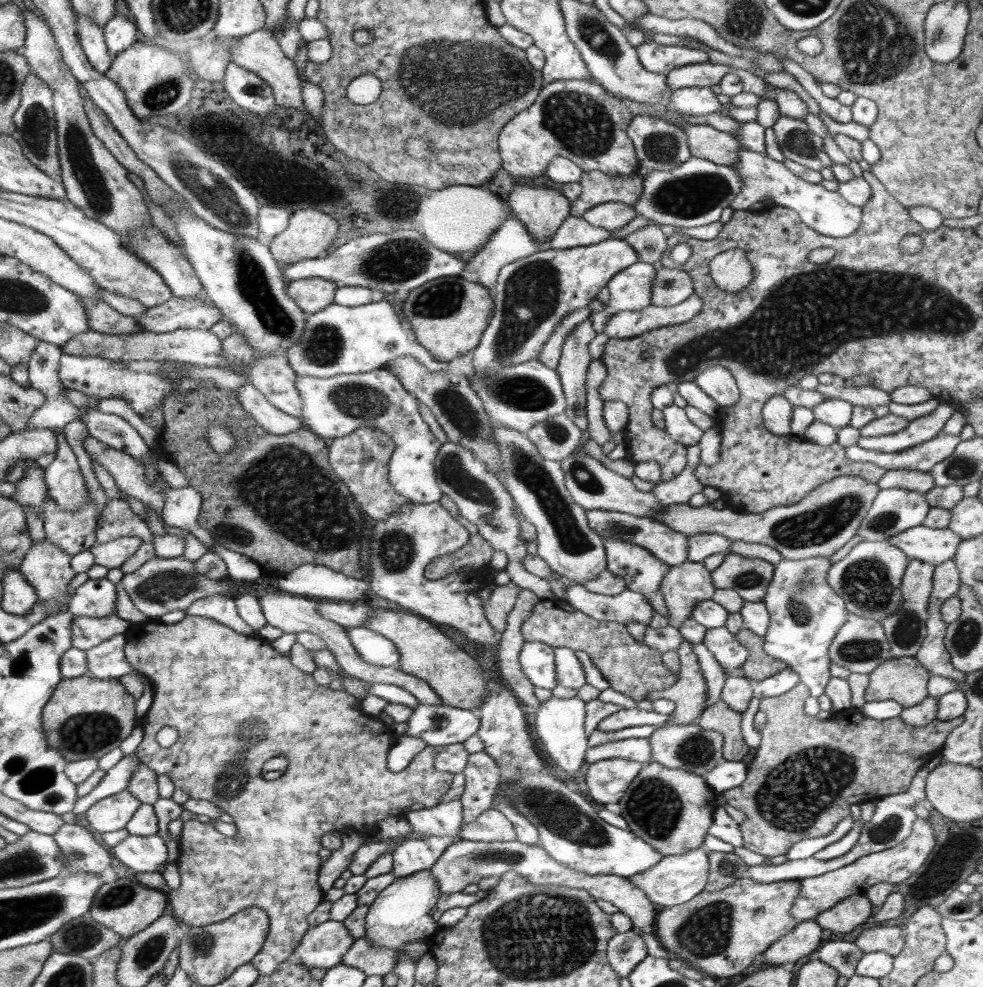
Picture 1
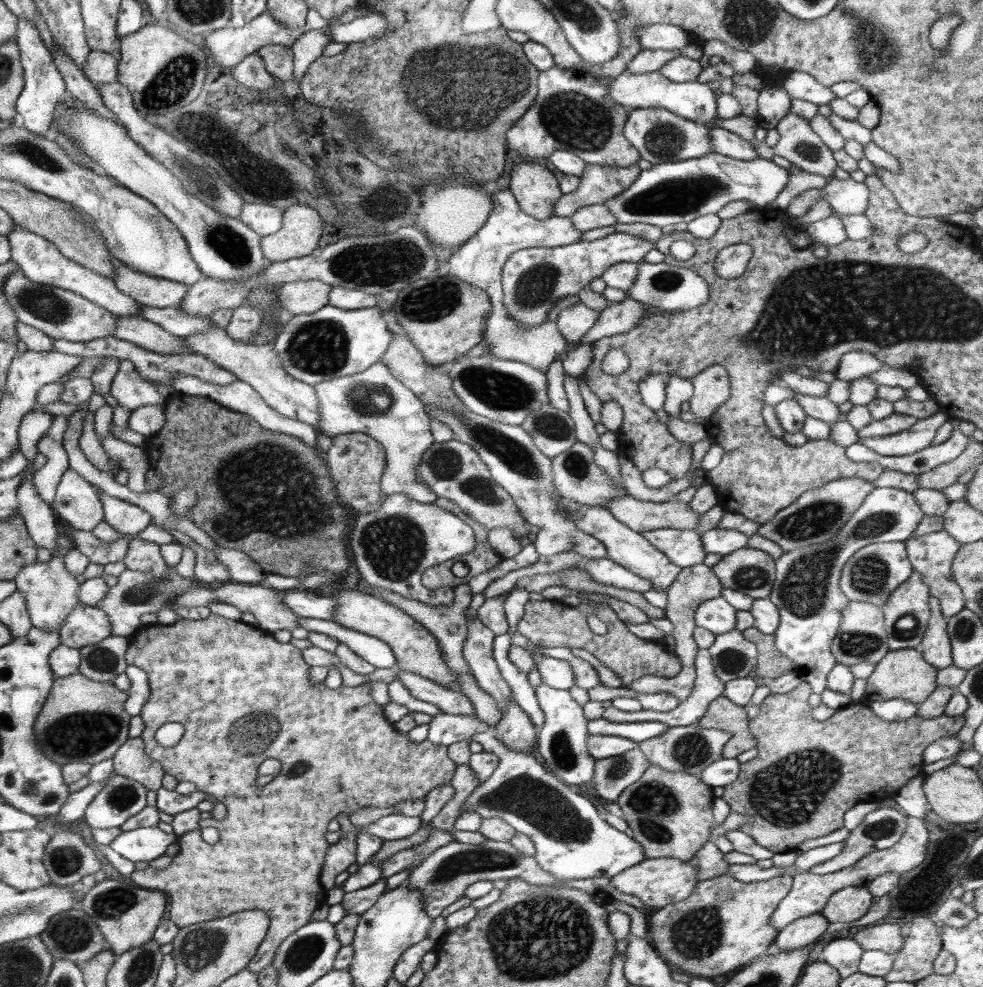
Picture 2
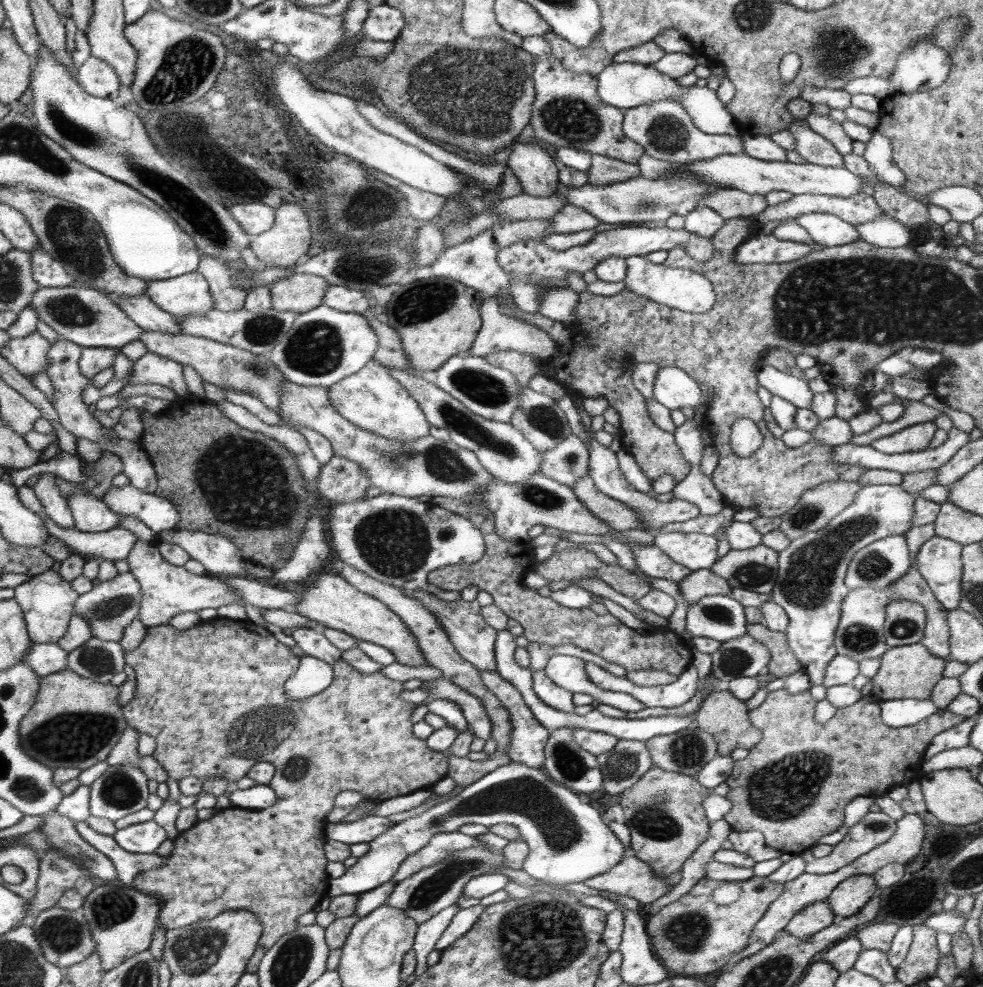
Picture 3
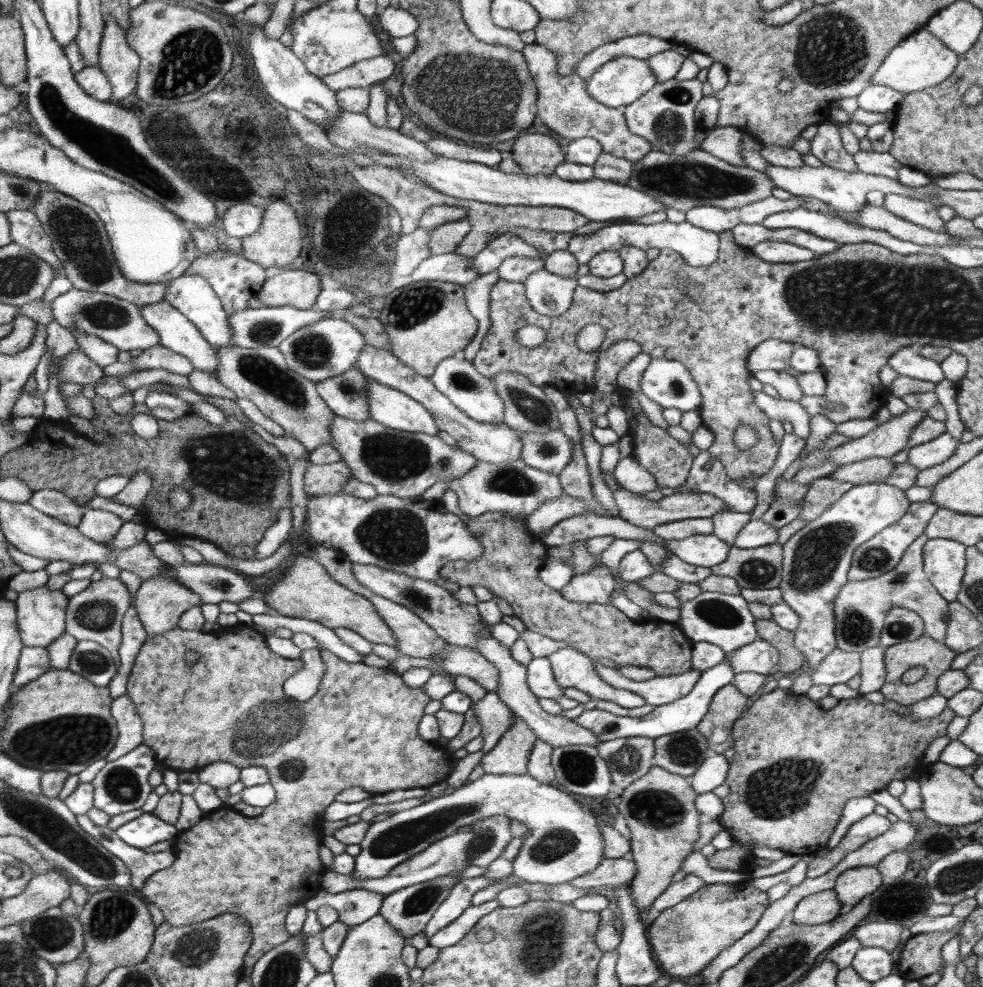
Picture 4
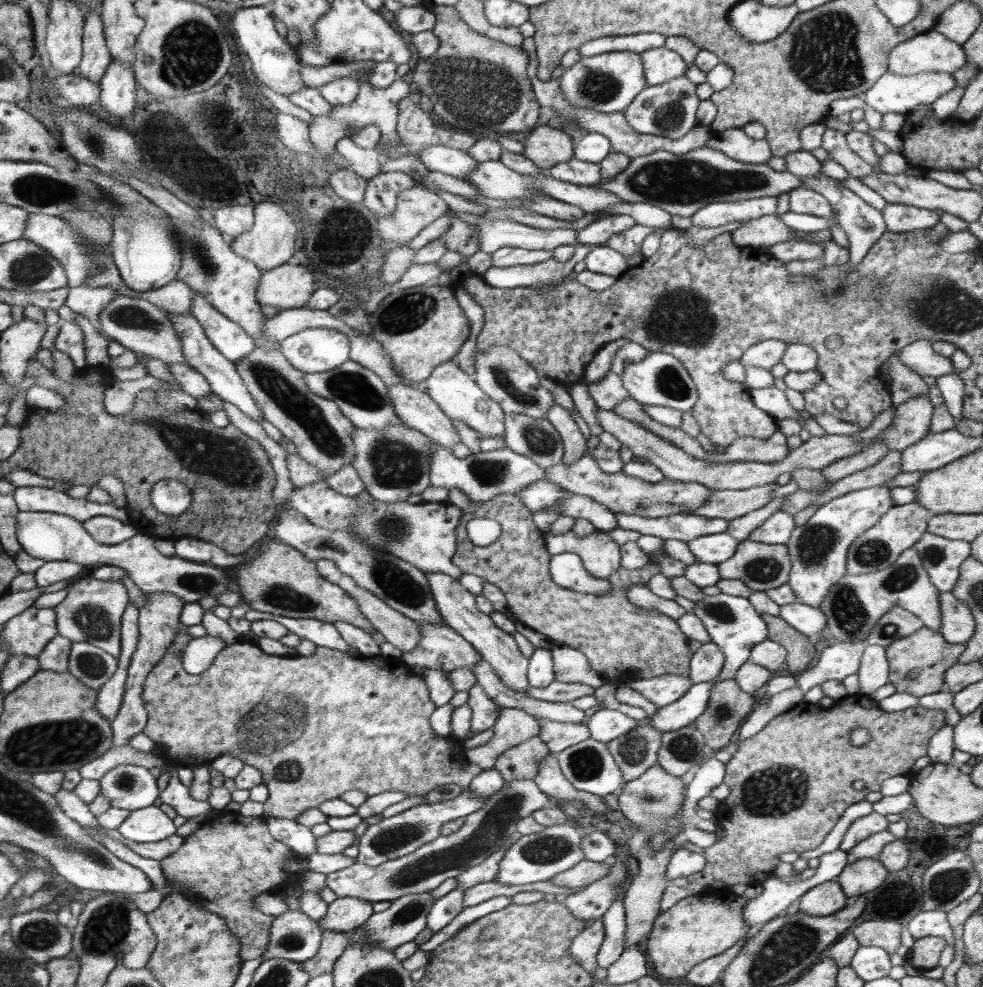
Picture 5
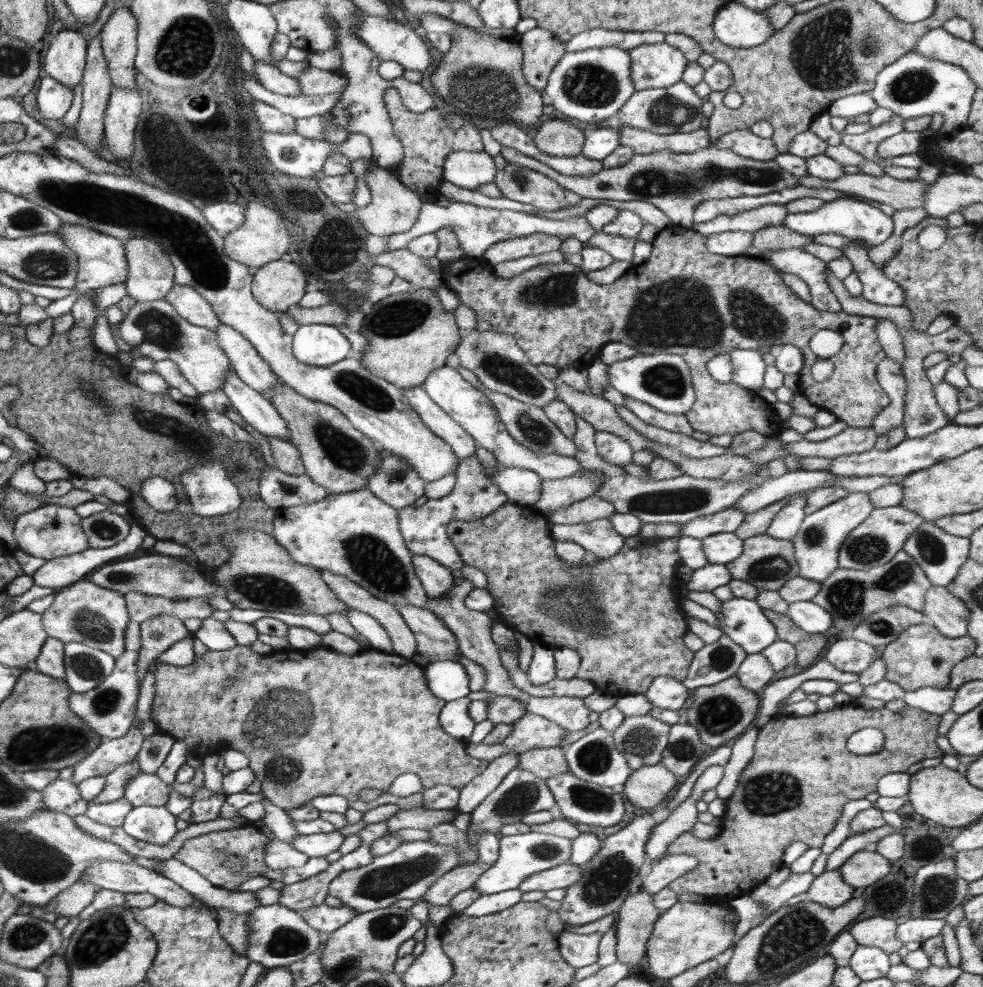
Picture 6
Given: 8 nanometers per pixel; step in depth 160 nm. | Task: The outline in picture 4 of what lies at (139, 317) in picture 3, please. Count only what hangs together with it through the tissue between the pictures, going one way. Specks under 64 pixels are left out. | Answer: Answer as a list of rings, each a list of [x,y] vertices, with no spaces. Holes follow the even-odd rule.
[[[164,300],[149,305],[140,305],[139,309],[142,318],[158,332],[160,345],[188,358],[190,362],[193,362],[195,369],[209,372],[211,375],[215,373],[218,364],[215,348],[202,336],[194,323],[186,318],[185,314]]]

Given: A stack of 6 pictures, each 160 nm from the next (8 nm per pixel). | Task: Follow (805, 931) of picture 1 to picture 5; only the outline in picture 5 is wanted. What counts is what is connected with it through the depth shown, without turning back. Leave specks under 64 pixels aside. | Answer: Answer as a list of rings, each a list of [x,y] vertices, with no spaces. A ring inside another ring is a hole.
[[[837,880],[822,883],[806,892],[800,898],[800,911],[810,916],[827,916],[845,908],[851,899],[847,898]]]

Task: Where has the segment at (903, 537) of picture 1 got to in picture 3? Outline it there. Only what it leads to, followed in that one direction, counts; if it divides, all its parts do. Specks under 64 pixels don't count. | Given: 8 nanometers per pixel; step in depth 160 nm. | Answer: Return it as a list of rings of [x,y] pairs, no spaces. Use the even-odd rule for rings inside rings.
[[[934,536],[915,556],[918,572],[947,611],[958,608],[961,601],[962,548],[958,542]]]

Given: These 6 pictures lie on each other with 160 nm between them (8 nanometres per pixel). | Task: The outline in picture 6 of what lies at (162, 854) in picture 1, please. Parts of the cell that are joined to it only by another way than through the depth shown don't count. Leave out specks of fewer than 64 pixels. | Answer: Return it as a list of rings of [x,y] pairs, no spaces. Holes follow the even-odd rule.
[[[137,806],[131,808],[121,827],[134,838],[163,845],[179,831],[176,819],[165,806]]]

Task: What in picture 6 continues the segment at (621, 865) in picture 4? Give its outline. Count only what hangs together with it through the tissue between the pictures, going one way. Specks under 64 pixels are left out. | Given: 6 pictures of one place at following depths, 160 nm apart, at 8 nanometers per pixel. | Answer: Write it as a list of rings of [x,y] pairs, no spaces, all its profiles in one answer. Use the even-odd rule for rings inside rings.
[[[570,862],[560,864],[554,868],[531,874],[526,881],[522,881],[518,890],[522,893],[532,891],[546,893],[554,889],[566,889],[569,885],[580,881],[581,874],[581,868],[578,865]]]

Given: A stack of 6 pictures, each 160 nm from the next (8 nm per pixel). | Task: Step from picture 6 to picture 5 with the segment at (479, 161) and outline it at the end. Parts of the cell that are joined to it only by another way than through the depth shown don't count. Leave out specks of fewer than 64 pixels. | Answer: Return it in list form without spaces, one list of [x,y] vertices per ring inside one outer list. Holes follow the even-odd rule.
[[[442,145],[422,149],[417,154],[417,158],[424,163],[429,171],[443,172],[462,180],[479,163],[466,151]]]

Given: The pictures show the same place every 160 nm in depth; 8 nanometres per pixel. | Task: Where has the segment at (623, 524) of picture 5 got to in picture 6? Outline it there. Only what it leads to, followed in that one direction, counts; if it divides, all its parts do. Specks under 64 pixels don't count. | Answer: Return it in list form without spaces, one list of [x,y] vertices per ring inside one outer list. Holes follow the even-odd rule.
[[[730,507],[716,514],[698,517],[681,526],[680,537],[690,536],[702,540],[714,534],[735,533],[746,515],[745,512]]]

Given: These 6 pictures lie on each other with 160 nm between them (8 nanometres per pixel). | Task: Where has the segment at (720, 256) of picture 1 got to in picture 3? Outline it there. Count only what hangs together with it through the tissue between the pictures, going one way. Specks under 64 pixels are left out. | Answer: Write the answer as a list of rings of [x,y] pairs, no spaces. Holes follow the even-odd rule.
[[[758,232],[736,247],[733,260],[740,264],[792,262],[806,256],[812,250],[809,244],[779,240],[773,234]]]

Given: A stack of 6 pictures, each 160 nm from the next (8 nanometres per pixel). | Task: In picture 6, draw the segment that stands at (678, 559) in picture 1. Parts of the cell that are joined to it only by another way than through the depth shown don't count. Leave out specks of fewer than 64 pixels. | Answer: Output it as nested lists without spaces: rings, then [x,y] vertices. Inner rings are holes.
[[[734,533],[714,534],[702,539],[702,551],[708,563],[725,565],[742,555],[744,541]]]

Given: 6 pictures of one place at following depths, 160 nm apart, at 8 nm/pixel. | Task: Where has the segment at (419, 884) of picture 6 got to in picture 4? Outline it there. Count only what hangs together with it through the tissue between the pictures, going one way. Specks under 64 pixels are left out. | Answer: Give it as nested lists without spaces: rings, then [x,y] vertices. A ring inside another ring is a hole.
[[[507,816],[483,818],[470,825],[471,831],[455,832],[450,836],[433,842],[422,852],[414,854],[414,856],[407,858],[398,866],[390,869],[390,872],[382,878],[366,881],[366,879],[356,879],[353,876],[353,872],[350,874],[338,874],[336,871],[326,870],[322,876],[321,889],[332,895],[346,892],[346,890],[368,890],[368,892],[376,892],[378,896],[386,897],[408,886],[428,882],[454,871],[462,872],[469,866],[488,867],[493,860],[496,860],[504,852],[506,845],[513,839],[510,832],[510,822],[512,820]]]

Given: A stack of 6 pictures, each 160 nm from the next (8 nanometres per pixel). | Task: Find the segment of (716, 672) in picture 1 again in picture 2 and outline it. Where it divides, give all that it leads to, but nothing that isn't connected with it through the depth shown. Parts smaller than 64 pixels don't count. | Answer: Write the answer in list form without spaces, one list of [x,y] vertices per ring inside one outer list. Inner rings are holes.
[[[699,649],[695,658],[694,689],[692,689],[690,696],[684,700],[684,702],[680,702],[673,711],[656,712],[655,710],[646,710],[643,708],[639,711],[626,712],[611,706],[606,708],[602,718],[609,720],[610,722],[663,722],[670,727],[690,726],[694,723],[698,724],[700,717],[707,711],[710,702],[712,702],[716,697],[722,696],[725,689],[725,684],[718,679],[718,676],[714,674],[714,671],[709,649]]]

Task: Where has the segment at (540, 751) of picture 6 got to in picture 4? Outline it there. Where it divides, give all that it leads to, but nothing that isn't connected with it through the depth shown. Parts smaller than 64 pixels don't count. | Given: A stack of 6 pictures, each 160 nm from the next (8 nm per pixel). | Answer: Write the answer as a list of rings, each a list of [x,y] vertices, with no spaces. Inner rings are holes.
[[[516,715],[511,727],[504,731],[494,748],[482,757],[479,765],[486,774],[526,774],[536,739],[534,731]]]

